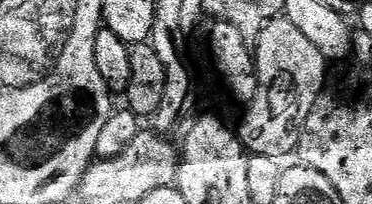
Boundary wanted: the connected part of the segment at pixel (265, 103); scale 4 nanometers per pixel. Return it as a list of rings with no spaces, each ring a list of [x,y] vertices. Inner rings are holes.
[[[283,16],[270,21],[254,39],[253,57],[255,88],[243,118],[243,148],[251,154],[283,160],[286,154],[296,153],[305,120],[328,81],[329,60]]]

